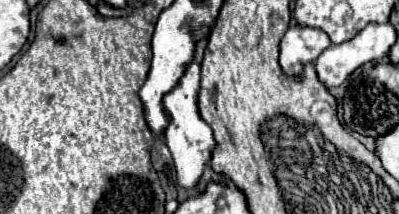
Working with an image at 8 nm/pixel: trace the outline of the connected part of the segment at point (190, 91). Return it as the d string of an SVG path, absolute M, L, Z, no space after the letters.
M201 40L197 44L197 52L195 52L195 60L193 64L187 66L187 72L185 76L181 78L181 82L175 86L175 90L171 90L165 98L163 98L163 104L165 104L165 110L167 114L171 116L171 124L165 132L165 140L167 140L167 146L171 150L171 156L173 156L173 162L175 162L175 168L177 168L177 184L183 186L183 188L195 188L205 172L205 168L209 166L211 162L211 154L213 150L217 148L217 142L213 138L213 130L209 128L209 124L201 118L199 114L199 108L197 108L197 92L199 92L199 68L201 68L201 60L203 60L203 50L205 50L205 42L207 40Z

